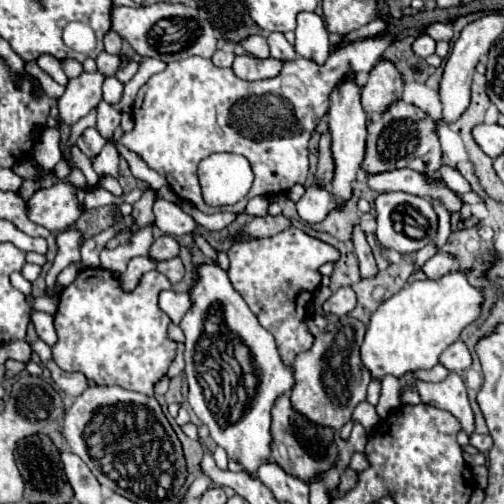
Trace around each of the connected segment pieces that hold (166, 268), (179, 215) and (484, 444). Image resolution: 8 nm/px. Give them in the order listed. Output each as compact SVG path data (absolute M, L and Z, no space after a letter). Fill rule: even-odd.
M180 258L158 262L156 264L156 270L162 272L172 284L176 284L176 282L180 282L184 278L184 266L182 266L182 260Z
M158 198L154 202L154 214L156 214L156 226L168 234L168 236L182 236L192 234L196 230L196 222L190 214L186 214L178 204Z
M472 434L470 436L470 444L486 454L492 448L492 438L488 434Z

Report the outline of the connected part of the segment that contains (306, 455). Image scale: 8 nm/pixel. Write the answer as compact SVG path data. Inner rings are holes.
M284 394L276 400L274 410L272 410L272 460L284 470L290 472L290 476L296 476L302 482L314 480L318 472L328 472L330 464L338 464L338 446L334 444L336 440L336 430L326 428L320 424L312 424L302 416L300 412L294 410L290 396Z

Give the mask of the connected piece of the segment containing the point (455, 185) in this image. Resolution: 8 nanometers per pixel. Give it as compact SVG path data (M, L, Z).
M442 166L438 172L442 174L442 178L446 180L446 184L448 184L454 192L464 194L464 192L470 192L470 190L472 190L472 186L468 184L468 180L466 180L458 170L454 170L454 168L450 168L450 166Z

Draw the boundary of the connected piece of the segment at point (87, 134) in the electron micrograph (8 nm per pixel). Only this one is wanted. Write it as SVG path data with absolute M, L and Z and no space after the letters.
M86 128L82 132L82 136L78 138L78 148L88 156L88 158L94 158L98 156L98 152L104 148L106 140L100 136L100 132L96 128Z

